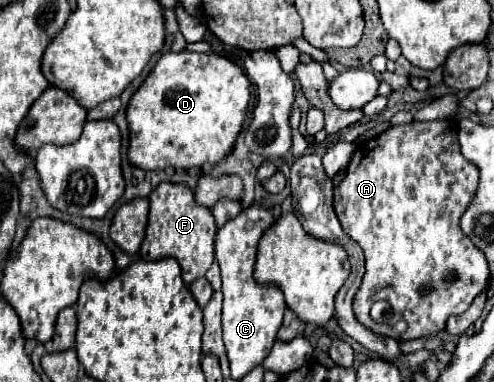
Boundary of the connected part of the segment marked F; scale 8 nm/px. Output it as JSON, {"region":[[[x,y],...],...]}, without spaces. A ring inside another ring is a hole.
{"region":[[[162,182],[150,194],[150,214],[148,214],[148,228],[146,238],[140,248],[140,256],[144,260],[158,260],[158,258],[176,258],[182,268],[182,278],[186,284],[192,284],[196,278],[204,276],[210,264],[214,262],[214,236],[216,236],[216,222],[206,206],[198,206],[194,202],[194,194],[186,184],[170,184]]]}

